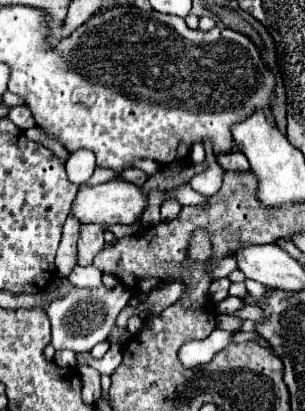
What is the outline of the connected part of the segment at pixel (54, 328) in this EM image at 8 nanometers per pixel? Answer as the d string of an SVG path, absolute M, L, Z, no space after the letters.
M119 284L115 288L71 288L65 296L53 300L47 308L51 320L51 344L55 350L73 350L73 352L91 352L91 348L107 340L119 312L127 306L131 290Z

